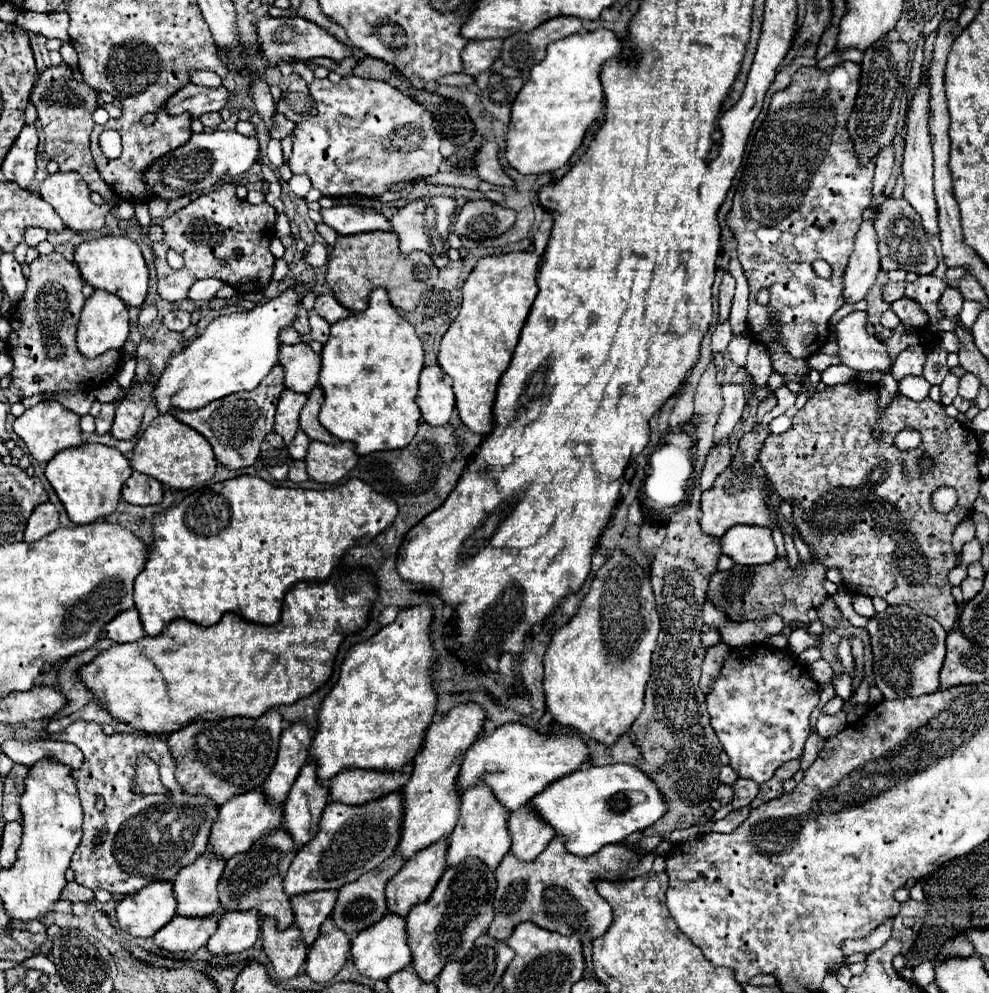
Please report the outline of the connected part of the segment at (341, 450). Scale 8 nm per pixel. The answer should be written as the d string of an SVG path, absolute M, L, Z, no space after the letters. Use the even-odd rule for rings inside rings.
M341 440L331 444L311 442L305 456L309 476L323 484L341 480L357 464L357 460L359 456L355 452L355 444Z

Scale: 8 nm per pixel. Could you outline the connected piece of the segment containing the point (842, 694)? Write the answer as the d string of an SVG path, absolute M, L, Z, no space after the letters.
M840 674L832 684L835 686L835 692L839 698L849 700L853 696L852 679L848 674Z

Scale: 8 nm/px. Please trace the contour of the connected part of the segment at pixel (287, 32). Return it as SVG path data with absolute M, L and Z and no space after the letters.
M263 18L257 22L257 30L259 30L259 40L261 40L261 50L267 58L267 62L277 64L279 60L291 62L291 60L309 60L309 58L317 58L317 56L325 56L331 58L335 62L341 62L349 56L355 56L355 48L351 48L349 44L339 42L331 32L327 32L325 28L321 28L319 24L305 20L305 18Z

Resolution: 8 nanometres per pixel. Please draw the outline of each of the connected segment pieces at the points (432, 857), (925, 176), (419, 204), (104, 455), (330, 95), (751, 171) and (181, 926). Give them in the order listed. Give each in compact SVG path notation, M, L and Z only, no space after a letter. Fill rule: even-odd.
M447 840L435 842L429 848L423 848L423 852L419 852L419 856L407 860L403 864L403 868L387 882L385 888L385 898L387 898L387 910L391 914L399 914L399 916L407 916L407 912L415 906L421 904L423 900L427 900L437 884L437 880L441 878L441 874L445 872L445 850L447 850Z
M919 84L911 102L911 112L907 122L907 140L905 140L905 154L903 154L903 176L905 176L903 196L923 218L925 232L931 236L939 236L939 218L937 218L939 212L933 196L933 152L931 152L927 120L929 120L929 86Z
M425 196L421 200L415 200L415 202L409 202L407 206L403 206L393 218L391 218L391 224L393 224L393 230L395 234L399 236L399 248L401 252L409 254L409 252L415 252L415 250L423 250L427 252L435 266L437 268L443 268L449 258L447 258L447 250L449 250L449 244L447 240L437 232L435 228L435 214L433 212L453 212L455 210L455 198L447 198L447 196Z
M83 444L73 450L63 450L45 468L45 476L63 502L73 524L89 524L109 516L119 504L121 486L131 472L133 468L129 460L117 448L105 444Z
M343 76L339 84L329 82L329 78L313 80L309 86L313 100L317 102L317 116L295 126L293 154L289 158L293 174L307 174L323 196L345 196L345 194L361 194L361 196L381 196L391 190L393 184L399 182L415 182L423 176L431 176L439 170L443 156L439 152L441 136L433 128L431 114L417 104L413 98L403 96L399 90L379 80L365 80L359 76Z
M849 62L849 84L847 88L835 88L829 80L831 76L831 70L819 70L819 68L799 68L795 74L793 74L793 82L785 88L785 90L779 90L773 94L771 98L771 106L769 106L769 112L765 116L765 120L761 122L759 130L755 132L755 138L753 138L753 144L751 144L751 152L747 156L747 162L743 166L743 172L741 176L745 176L745 184L743 188L739 188L735 192L735 198L733 198L733 208L731 212L727 214L727 226L731 228L735 240L737 240L737 258L739 262L743 264L743 270L745 270L745 278L749 282L749 314L747 314L747 328L749 332L753 334L755 340L759 340L759 336L771 328L773 324L779 328L779 334L773 338L773 342L779 342L787 348L787 352L795 358L807 358L815 352L821 350L821 346L827 342L829 338L829 318L833 316L835 310L839 310L843 306L843 296L841 296L841 276L849 264L849 256L851 256L851 248L853 248L853 242L855 242L855 232L859 230L859 224L863 222L861 220L861 214L863 210L867 208L867 204L871 202L871 180L873 180L873 168L875 168L875 162L869 162L861 168L861 164L857 162L855 158L855 150L853 150L853 142L847 134L847 118L853 110L853 104L855 104L855 96L857 96L857 90L859 90L859 64L855 62ZM813 260L825 260L831 264L833 268L833 278L829 280L823 280L815 274L813 270ZM759 288L771 288L771 302L767 306L759 306L755 304L755 294Z
M219 912L209 918L183 918L175 916L169 924L165 924L155 936L155 946L167 950L167 952L183 952L193 954L201 946L207 944L211 934L217 928Z

